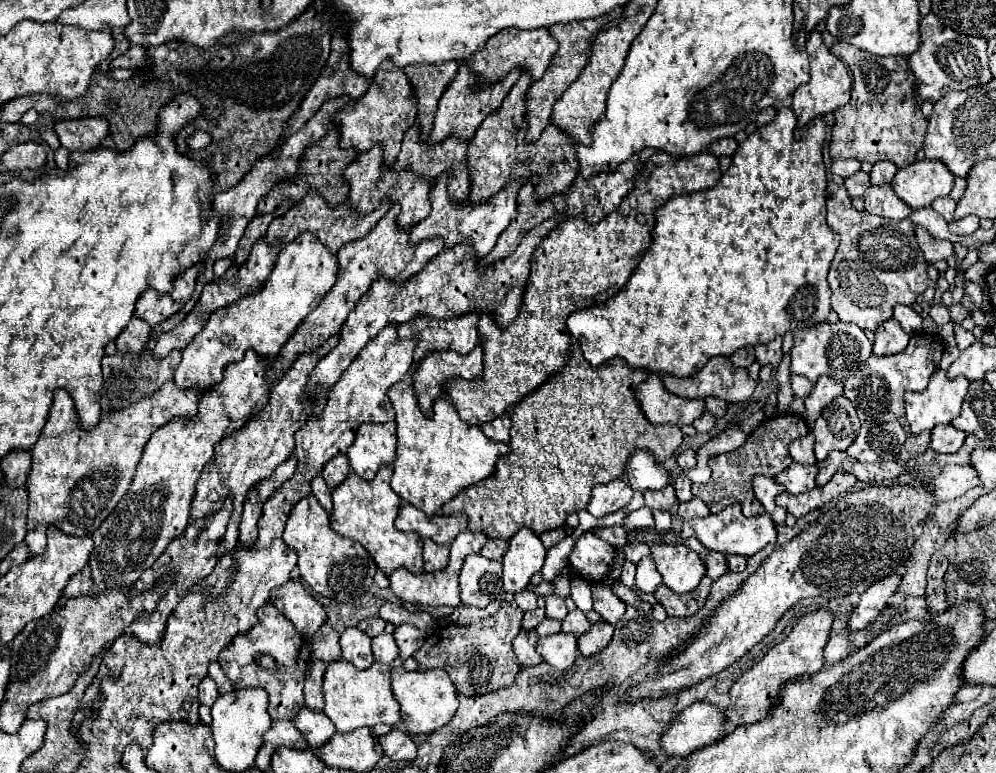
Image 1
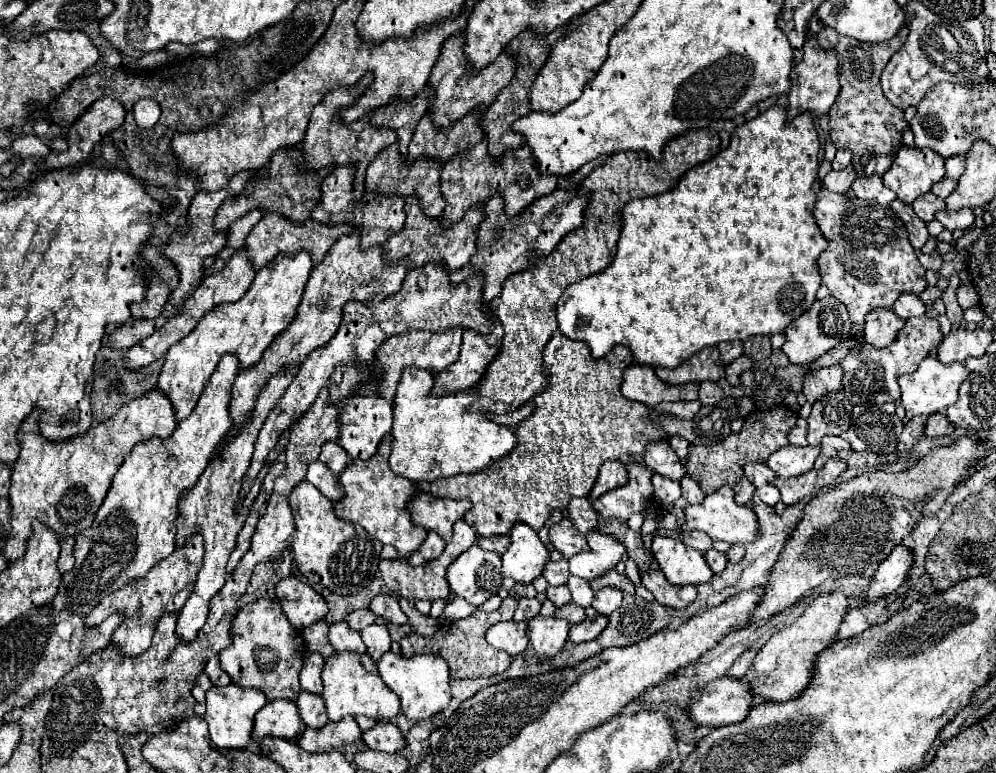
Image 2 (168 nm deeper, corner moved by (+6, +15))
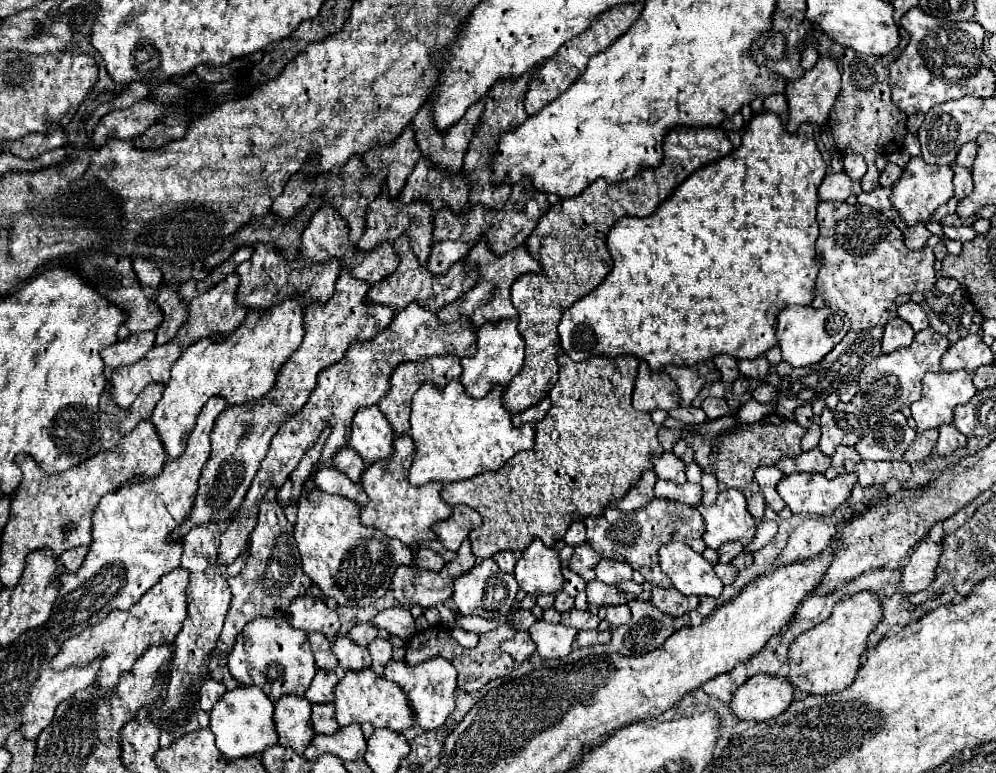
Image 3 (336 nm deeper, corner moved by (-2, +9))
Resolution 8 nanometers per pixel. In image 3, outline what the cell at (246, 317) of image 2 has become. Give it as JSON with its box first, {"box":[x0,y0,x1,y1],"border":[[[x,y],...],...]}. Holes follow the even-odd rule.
{"box":[152,295,304,459],"border":[[[298,295],[278,301],[270,309],[252,309],[246,319],[226,335],[222,341],[200,339],[192,347],[180,355],[180,359],[172,367],[172,377],[166,383],[164,395],[158,401],[152,423],[158,429],[158,435],[166,447],[168,459],[180,457],[186,449],[186,441],[194,429],[194,423],[206,405],[206,401],[214,395],[222,395],[228,405],[246,403],[252,399],[260,399],[274,385],[276,373],[280,365],[300,347],[304,339],[304,307]]]}

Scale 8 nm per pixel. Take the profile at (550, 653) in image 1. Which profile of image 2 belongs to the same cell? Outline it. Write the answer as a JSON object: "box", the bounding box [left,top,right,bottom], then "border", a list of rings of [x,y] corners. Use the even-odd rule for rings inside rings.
{"box":[528,617,570,655],"border":[[[534,617],[528,621],[528,637],[540,655],[556,655],[564,649],[570,623],[558,617]]]}

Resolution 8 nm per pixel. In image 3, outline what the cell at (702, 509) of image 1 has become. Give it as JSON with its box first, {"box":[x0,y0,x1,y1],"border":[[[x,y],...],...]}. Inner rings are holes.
{"box":[702,473,718,505],"border":[[[704,473],[702,475],[702,491],[704,491],[704,495],[702,495],[702,505],[712,505],[714,501],[716,501],[716,497],[718,497],[718,483],[716,483],[716,477],[712,475],[712,473]]]}

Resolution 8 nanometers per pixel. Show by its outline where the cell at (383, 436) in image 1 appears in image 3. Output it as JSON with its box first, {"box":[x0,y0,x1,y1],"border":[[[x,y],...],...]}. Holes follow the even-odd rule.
{"box":[348,405,394,463],"border":[[[378,405],[360,407],[352,419],[348,447],[354,449],[364,461],[376,463],[394,453],[394,431]]]}

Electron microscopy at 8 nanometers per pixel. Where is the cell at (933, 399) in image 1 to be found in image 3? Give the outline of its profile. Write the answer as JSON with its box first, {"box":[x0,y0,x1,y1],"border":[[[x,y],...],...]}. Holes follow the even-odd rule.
{"box":[910,371,976,429],"border":[[[962,371],[928,373],[922,379],[922,397],[910,405],[918,429],[936,429],[954,421],[954,407],[968,403],[976,393],[972,375]]]}

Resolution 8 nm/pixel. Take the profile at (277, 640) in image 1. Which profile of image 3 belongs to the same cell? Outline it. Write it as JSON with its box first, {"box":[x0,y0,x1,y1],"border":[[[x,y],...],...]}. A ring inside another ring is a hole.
{"box":[228,617,316,703],"border":[[[258,617],[248,623],[238,635],[228,655],[228,669],[240,685],[260,687],[276,703],[284,695],[304,697],[308,685],[314,679],[316,663],[306,631],[294,629],[286,617]]]}

